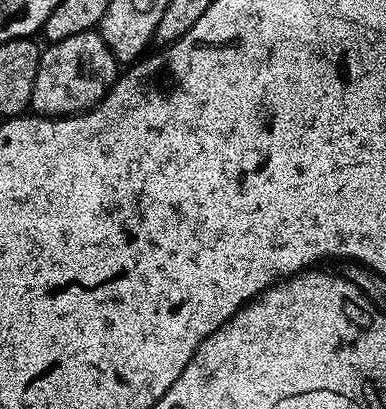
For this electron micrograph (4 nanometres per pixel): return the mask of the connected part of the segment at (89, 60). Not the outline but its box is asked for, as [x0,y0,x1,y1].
[31,30,119,118]

